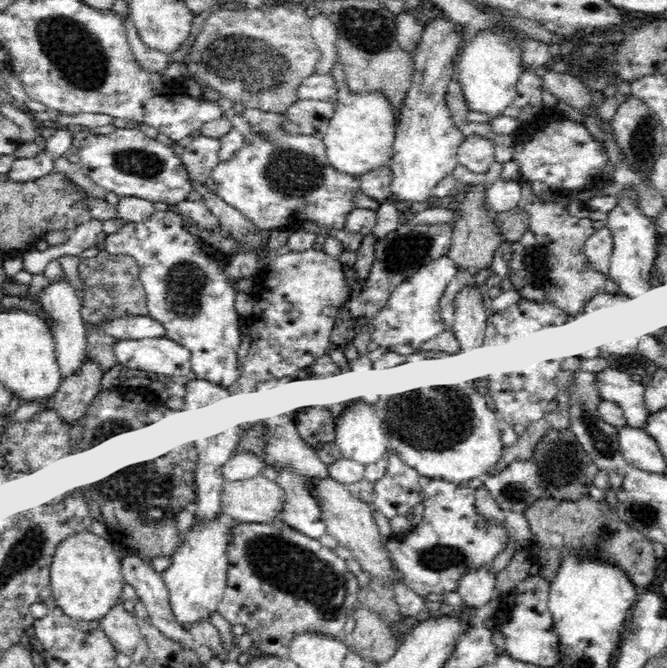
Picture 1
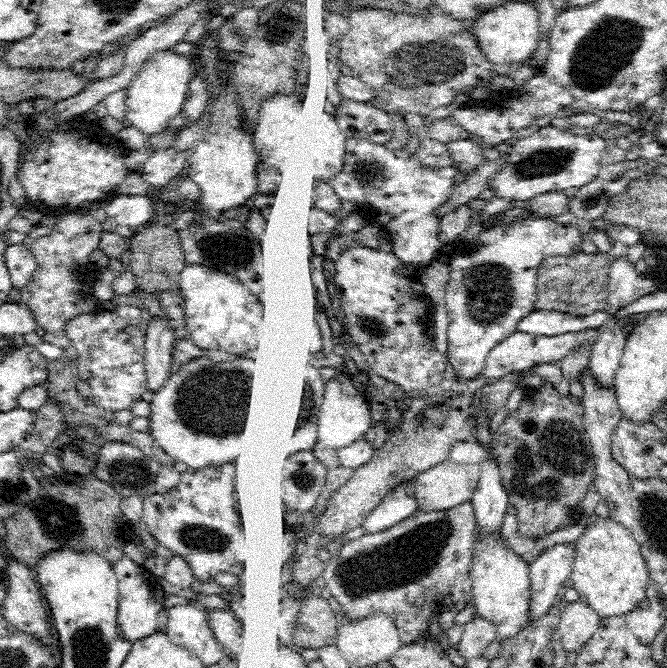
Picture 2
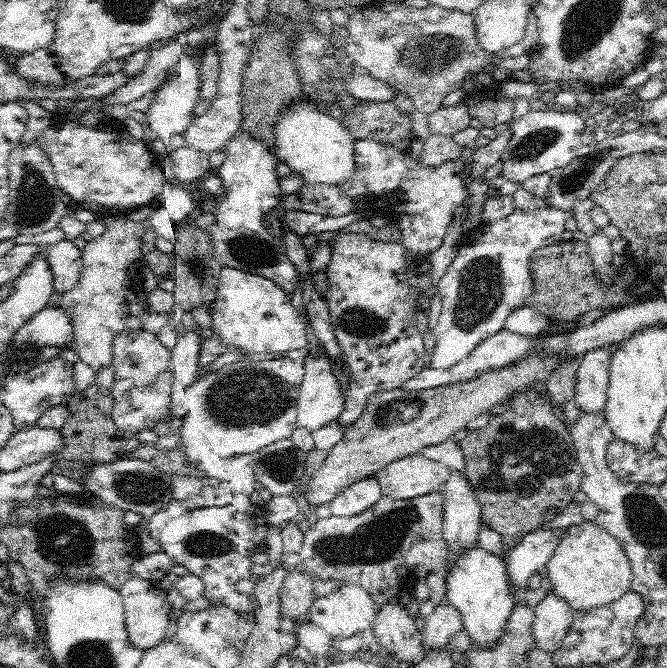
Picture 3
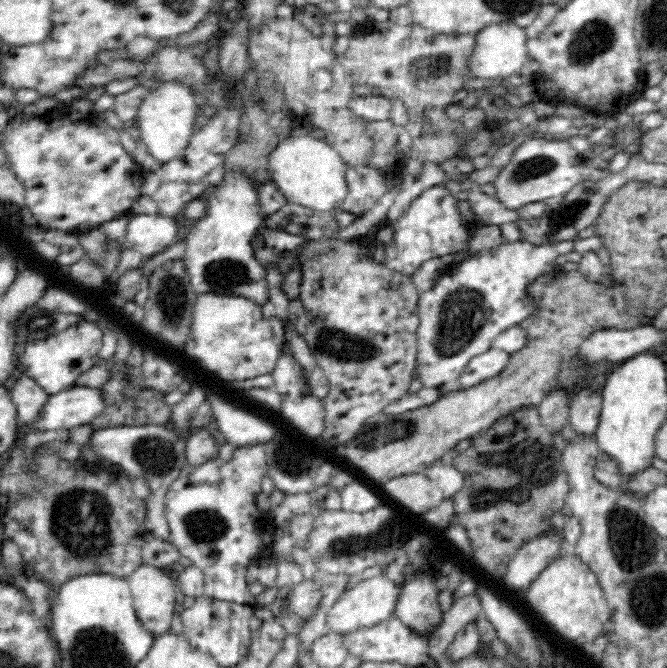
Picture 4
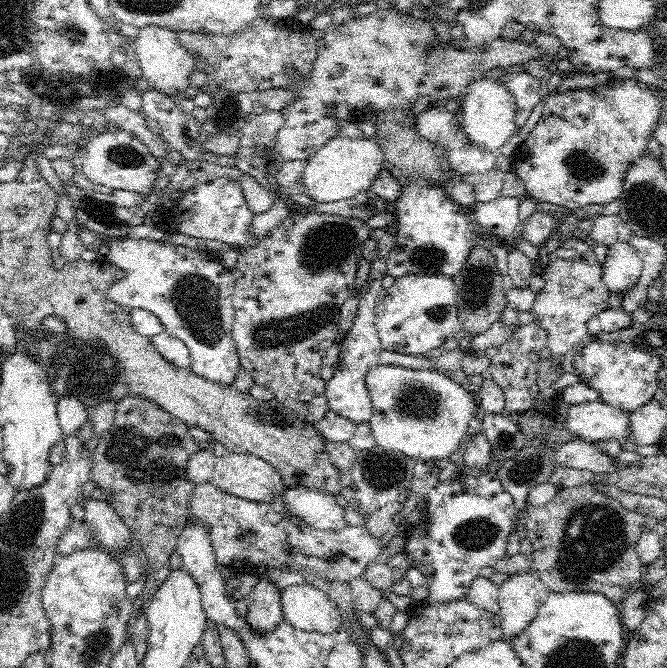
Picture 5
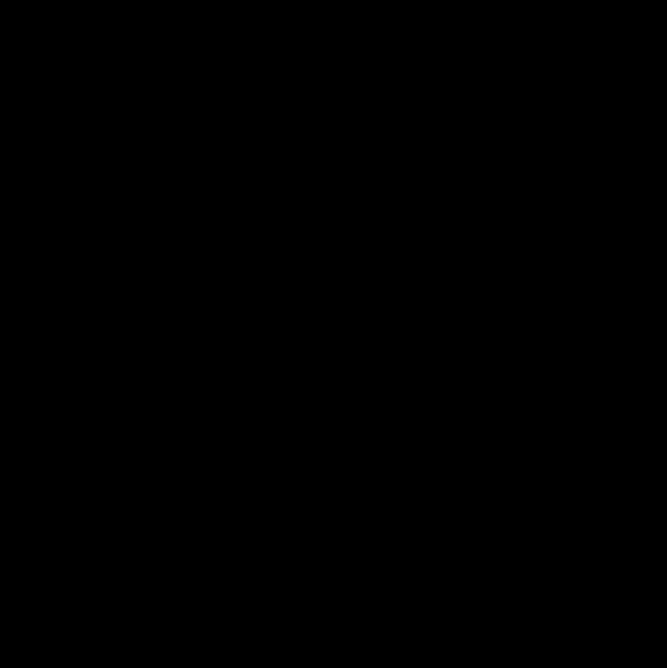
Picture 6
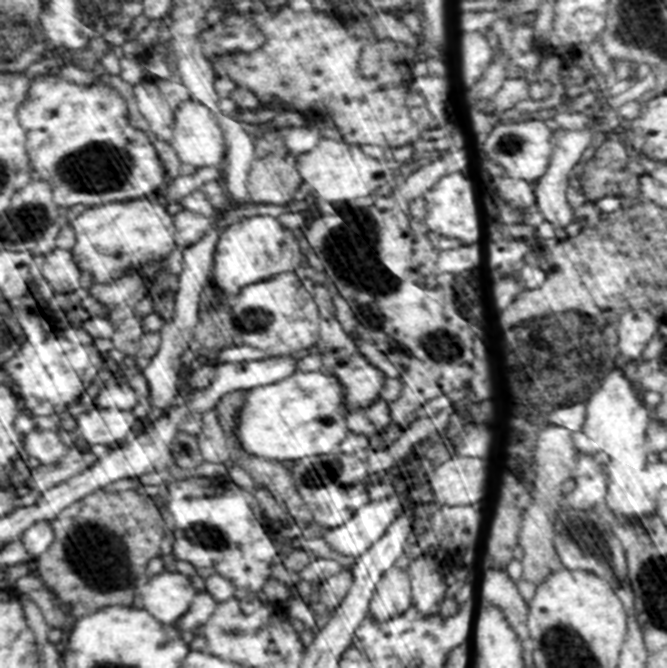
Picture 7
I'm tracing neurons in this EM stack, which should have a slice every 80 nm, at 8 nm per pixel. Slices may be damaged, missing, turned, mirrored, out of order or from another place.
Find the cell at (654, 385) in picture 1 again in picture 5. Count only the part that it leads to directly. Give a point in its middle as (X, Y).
(648, 426)

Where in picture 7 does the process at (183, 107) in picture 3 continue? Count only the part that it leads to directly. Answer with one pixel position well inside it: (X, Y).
(198, 138)

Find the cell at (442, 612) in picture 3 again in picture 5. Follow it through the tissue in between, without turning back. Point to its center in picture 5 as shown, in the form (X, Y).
(236, 656)

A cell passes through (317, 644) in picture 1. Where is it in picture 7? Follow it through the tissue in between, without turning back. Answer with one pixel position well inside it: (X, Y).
(392, 595)

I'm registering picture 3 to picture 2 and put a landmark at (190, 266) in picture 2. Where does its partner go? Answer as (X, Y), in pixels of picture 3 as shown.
(226, 267)

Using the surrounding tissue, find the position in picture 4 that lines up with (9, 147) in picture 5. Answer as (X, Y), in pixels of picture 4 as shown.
(653, 152)

